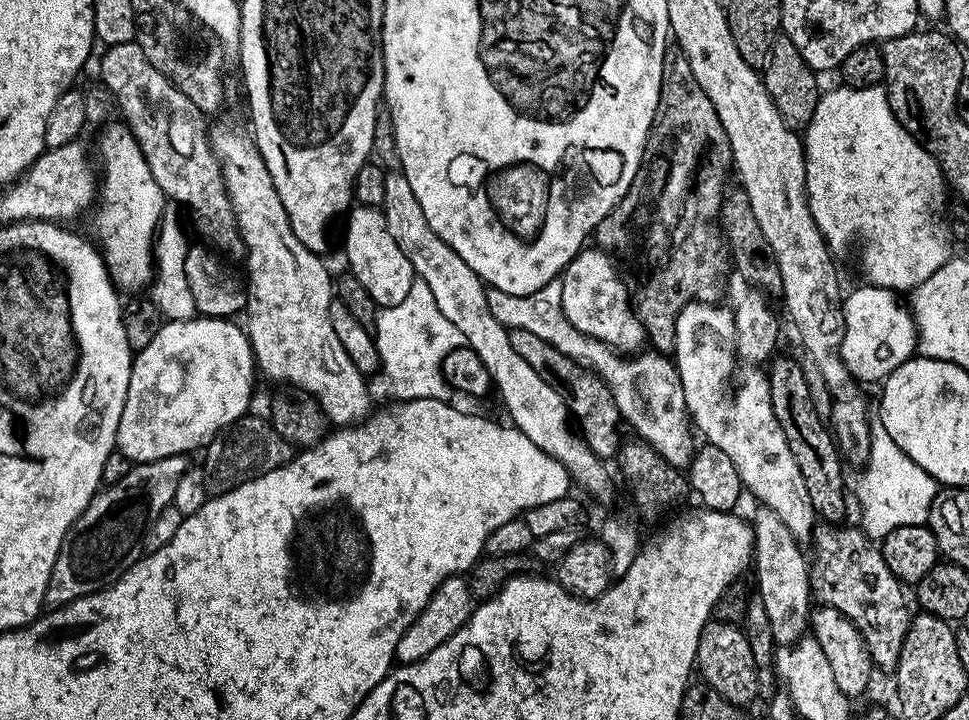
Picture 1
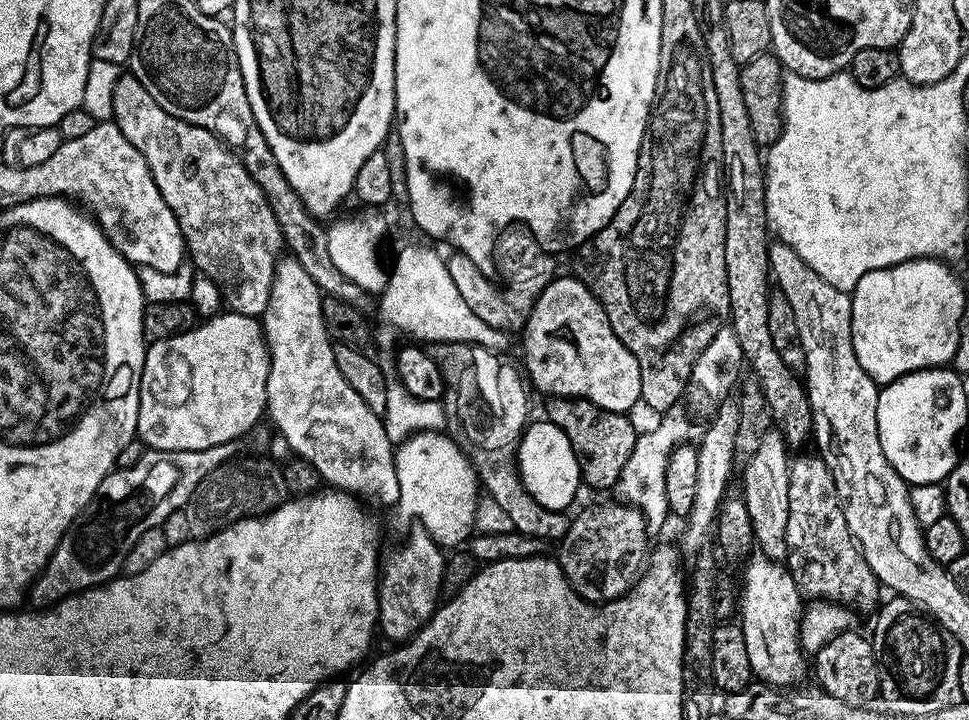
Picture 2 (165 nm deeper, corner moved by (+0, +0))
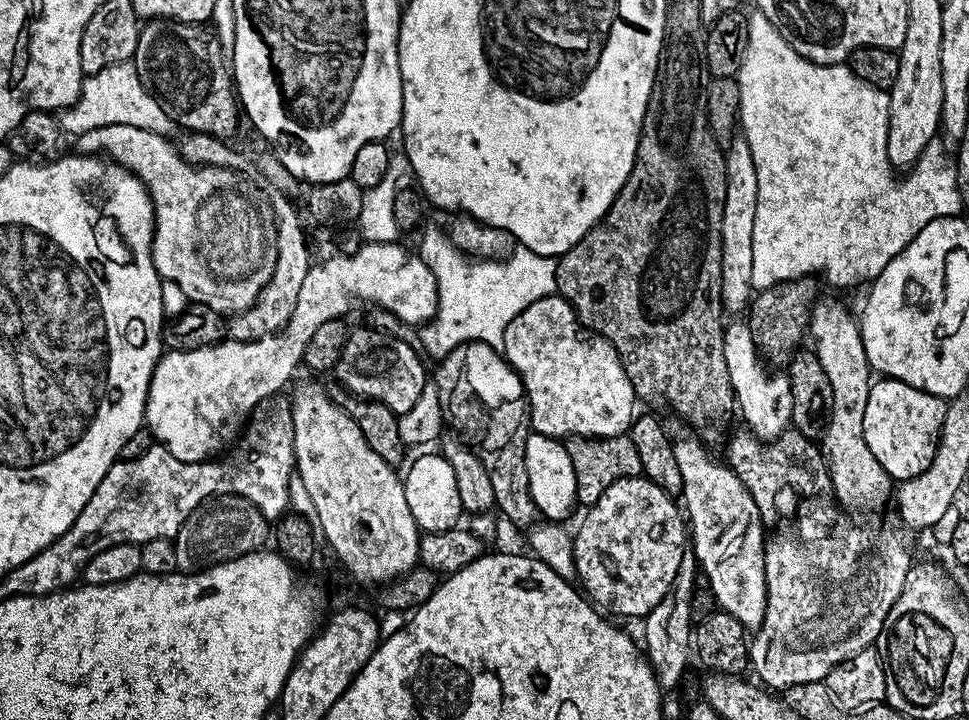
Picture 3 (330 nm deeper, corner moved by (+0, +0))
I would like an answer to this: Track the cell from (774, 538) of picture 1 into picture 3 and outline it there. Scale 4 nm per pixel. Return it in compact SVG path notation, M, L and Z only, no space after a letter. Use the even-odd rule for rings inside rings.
M733 319L732 325L724 328L726 370L730 370L730 382L736 395L735 407L744 415L747 431L761 442L771 442L783 434L792 422L794 397L790 394L787 375L777 374L766 367L760 349L743 319Z

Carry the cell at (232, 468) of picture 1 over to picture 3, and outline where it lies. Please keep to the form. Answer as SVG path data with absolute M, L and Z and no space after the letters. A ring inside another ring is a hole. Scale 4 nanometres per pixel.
M214 496L188 515L174 538L176 567L181 572L198 572L251 552L259 552L270 540L270 522L245 496Z

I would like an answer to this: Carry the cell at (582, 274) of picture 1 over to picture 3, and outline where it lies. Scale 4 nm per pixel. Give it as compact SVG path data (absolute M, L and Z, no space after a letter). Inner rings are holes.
M553 294L530 302L506 326L502 355L524 383L533 433L601 440L629 431L638 397L630 378L626 378L620 356L611 342L588 331L576 319L576 311L563 296Z

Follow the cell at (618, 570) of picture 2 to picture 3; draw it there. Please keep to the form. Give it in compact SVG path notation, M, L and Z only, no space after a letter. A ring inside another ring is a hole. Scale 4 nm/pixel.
M643 475L627 476L606 486L602 498L598 498L598 502L594 502L585 512L588 513L585 514L580 529L575 529L572 541L579 587L597 609L605 613L613 612L608 613L613 617L646 617L670 590L674 574L686 553L686 520L677 501Z

